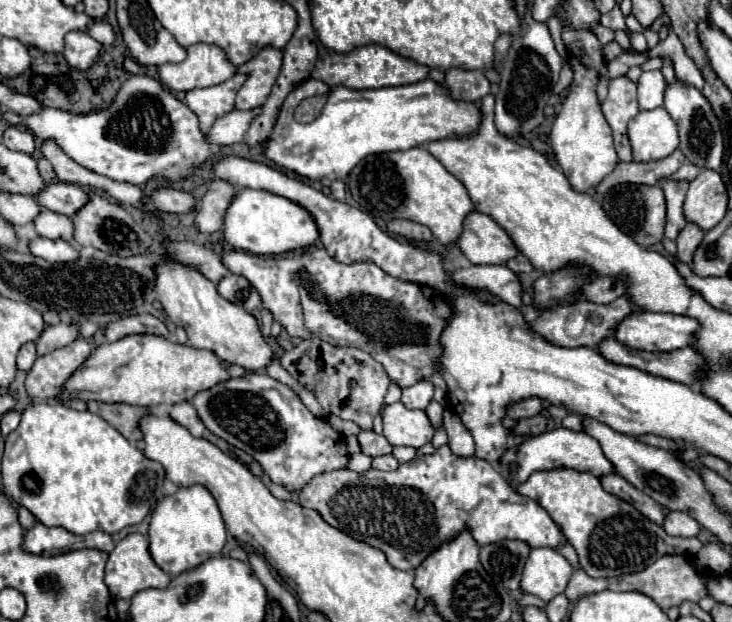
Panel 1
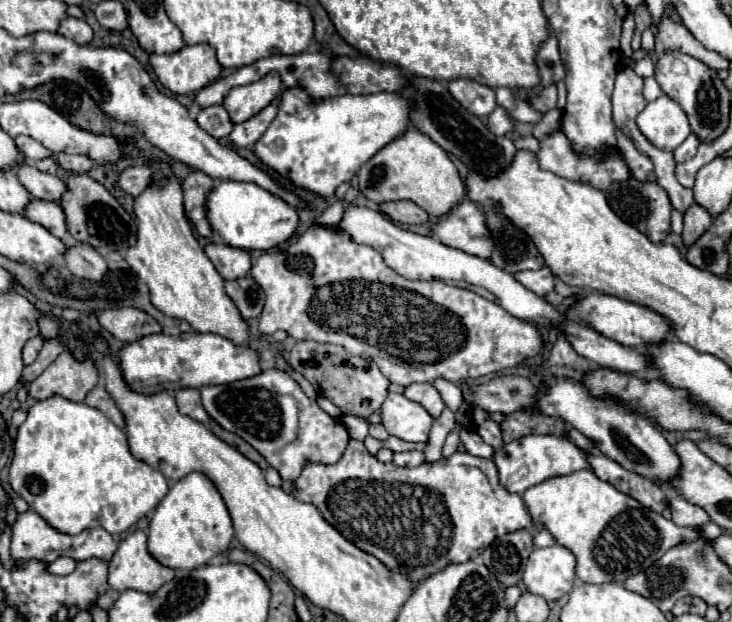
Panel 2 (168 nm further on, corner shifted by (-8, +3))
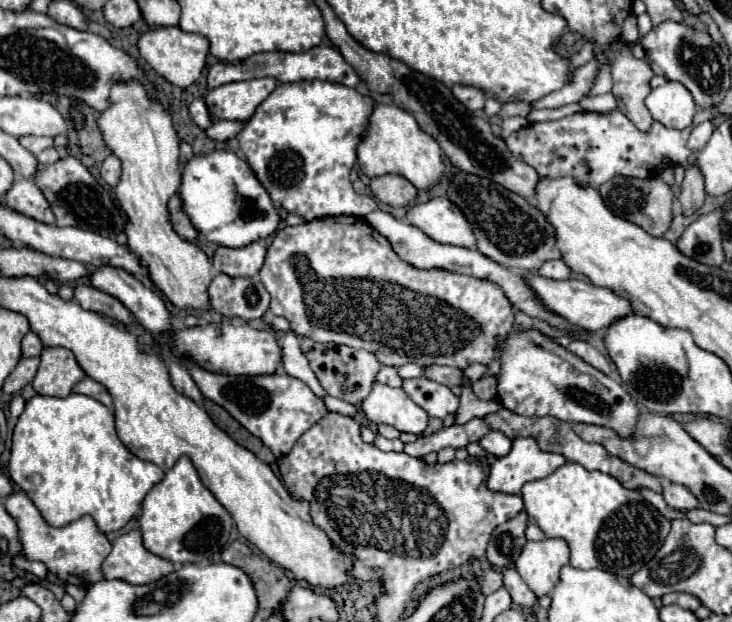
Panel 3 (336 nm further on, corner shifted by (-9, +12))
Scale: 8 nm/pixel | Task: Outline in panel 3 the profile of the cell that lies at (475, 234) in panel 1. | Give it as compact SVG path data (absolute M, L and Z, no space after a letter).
M433 198L409 208L409 222L441 244L475 248L477 238L463 212L449 198Z

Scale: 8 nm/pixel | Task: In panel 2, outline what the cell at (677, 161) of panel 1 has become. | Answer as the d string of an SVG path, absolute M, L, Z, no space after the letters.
M692 133L678 149L674 149L674 159L676 159L676 163L684 163L684 161L692 159L692 157L696 155L698 145L700 145L700 141L698 141L698 137L694 137L694 133Z

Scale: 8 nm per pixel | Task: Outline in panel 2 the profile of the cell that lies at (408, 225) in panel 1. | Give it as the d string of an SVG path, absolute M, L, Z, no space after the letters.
M388 201L386 205L380 205L382 213L386 213L394 223L400 225L416 225L428 221L428 213L414 205L412 201Z

